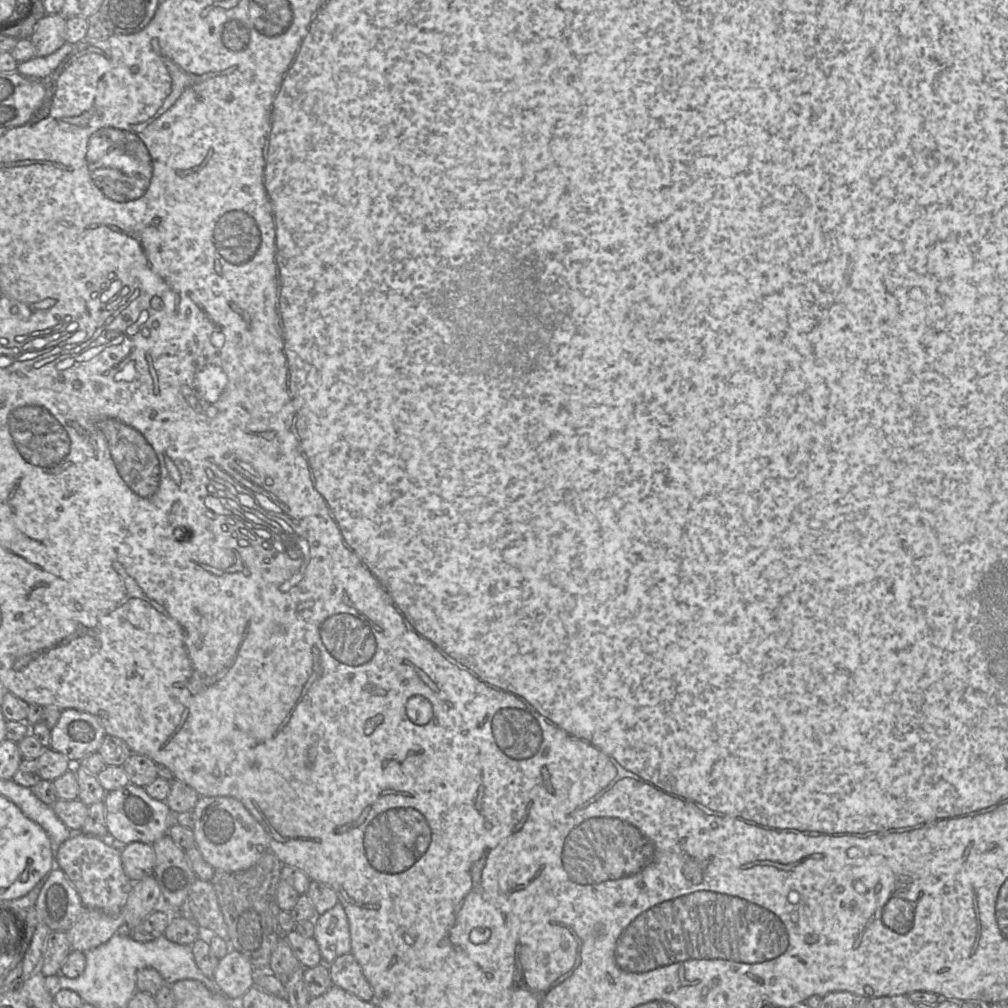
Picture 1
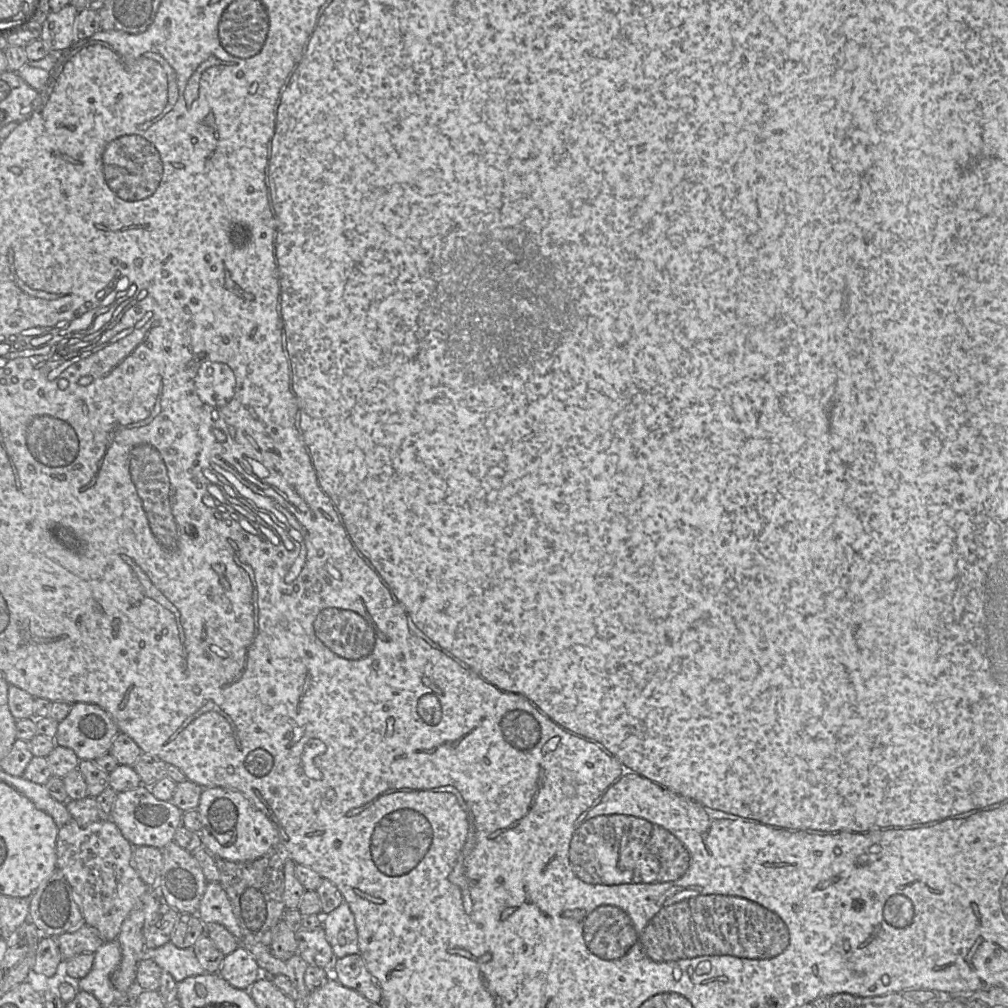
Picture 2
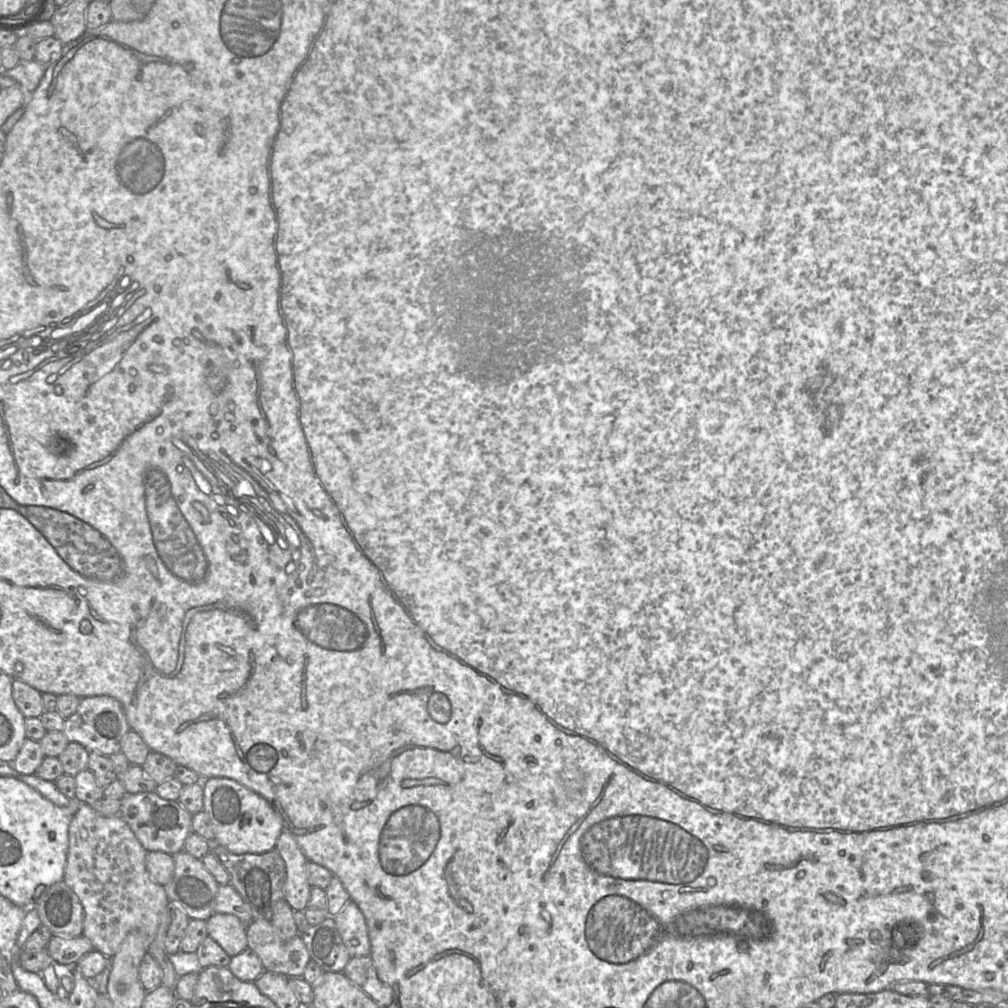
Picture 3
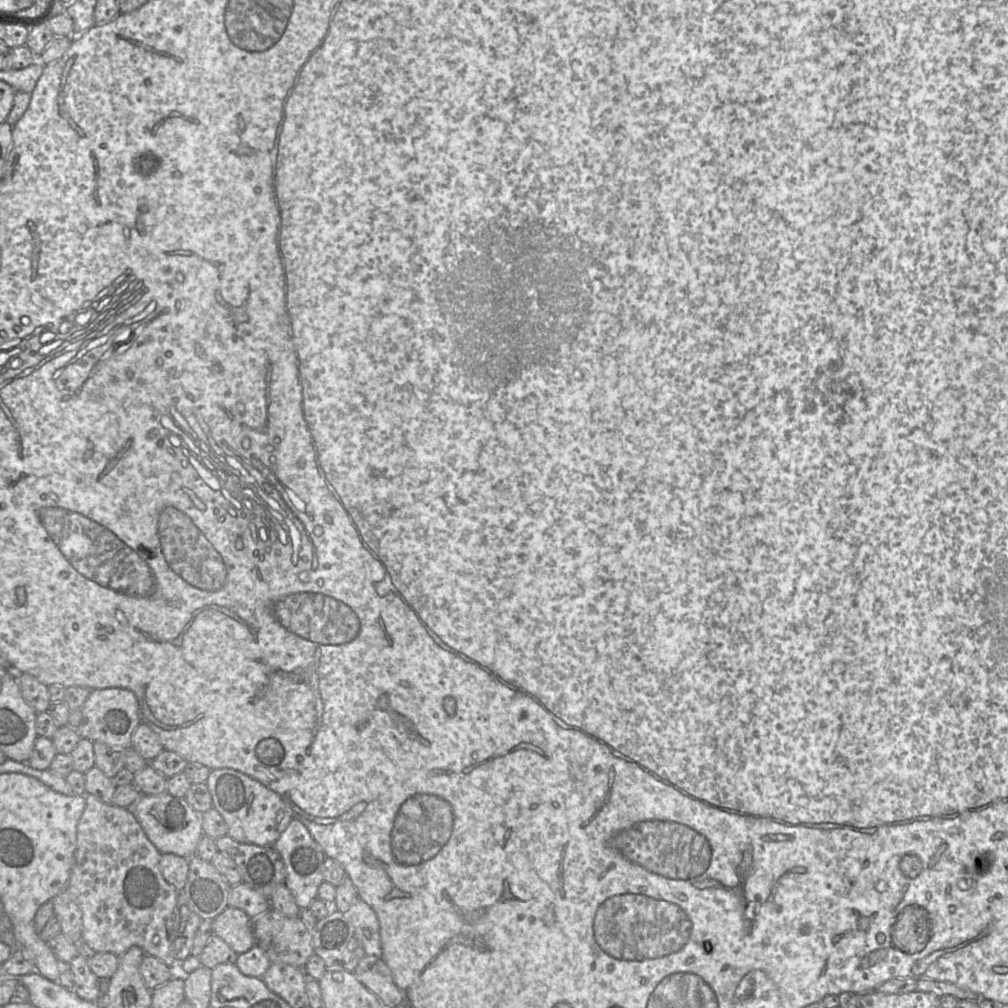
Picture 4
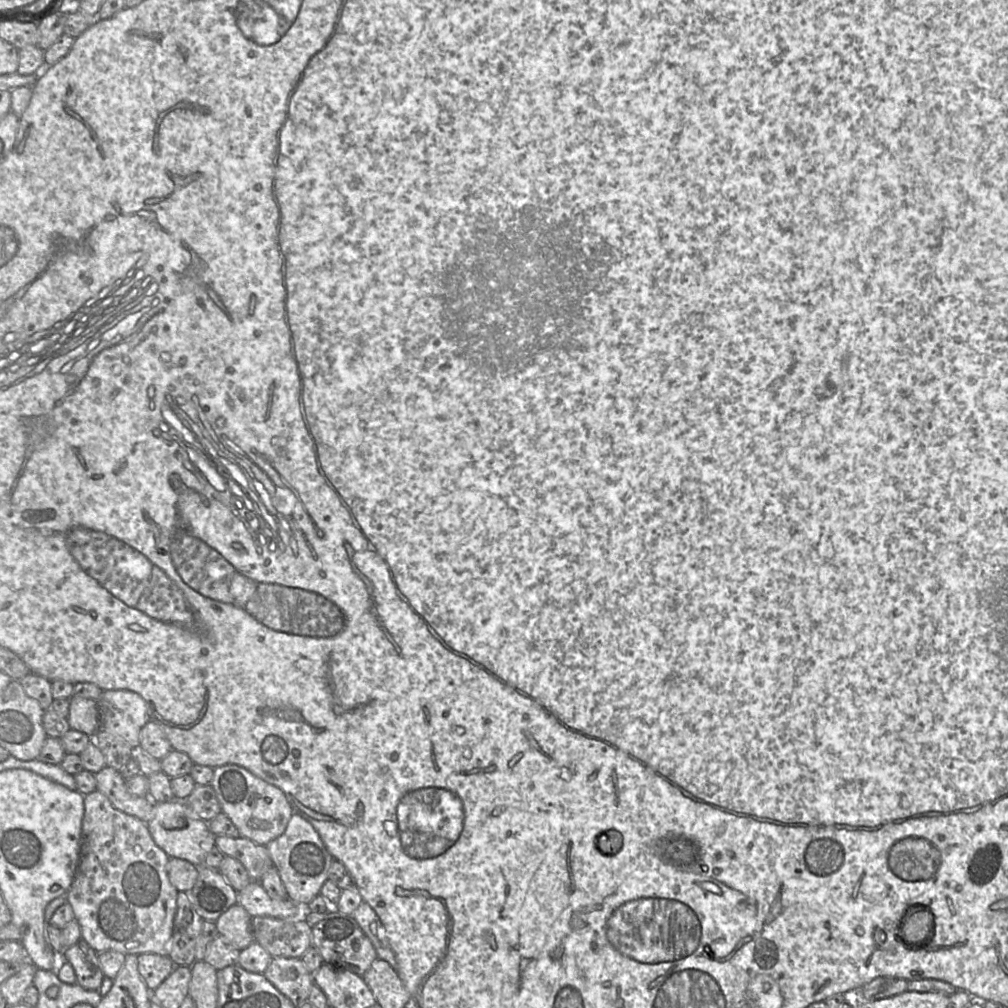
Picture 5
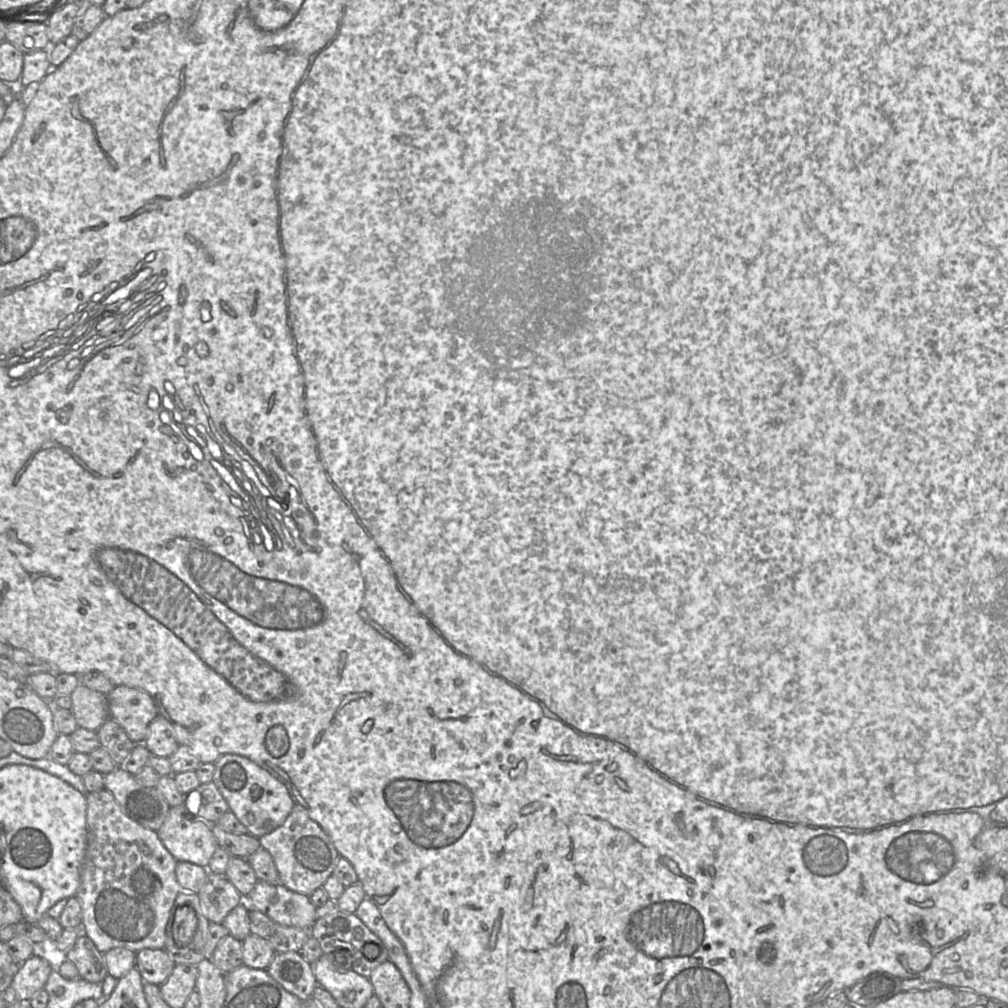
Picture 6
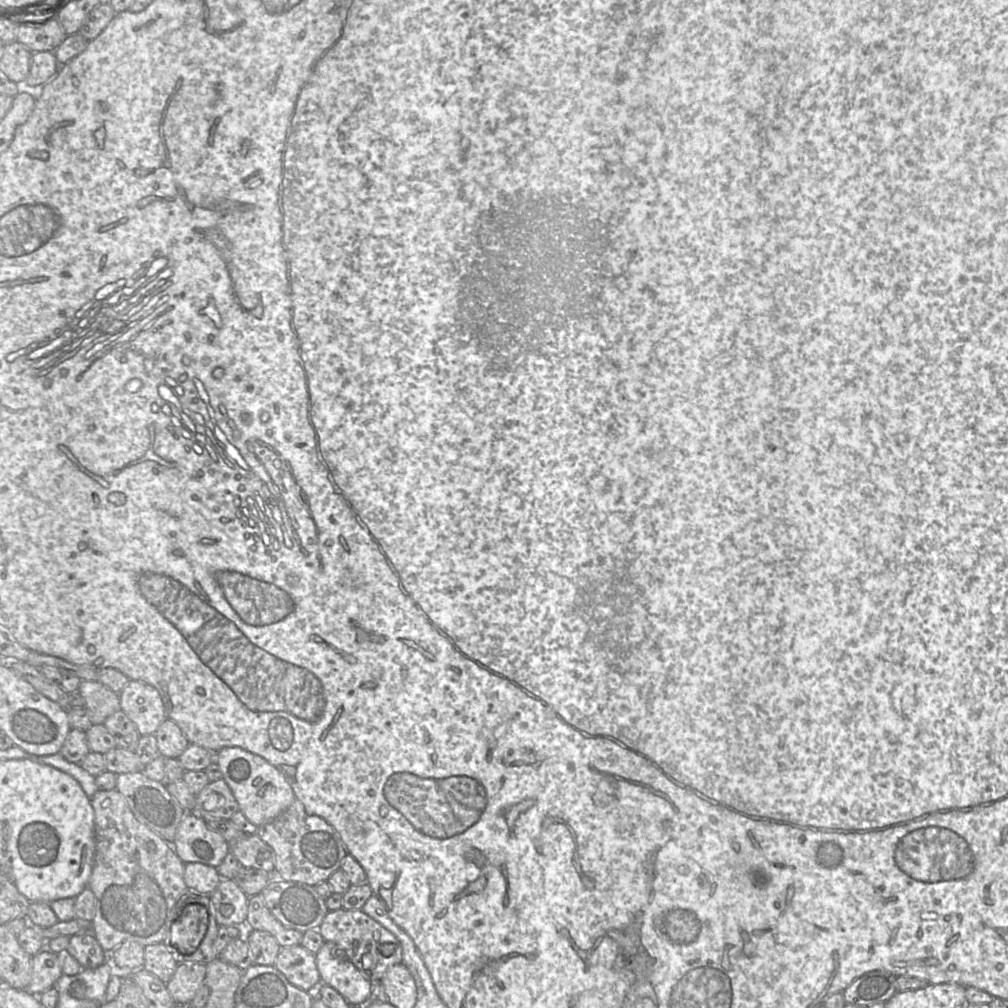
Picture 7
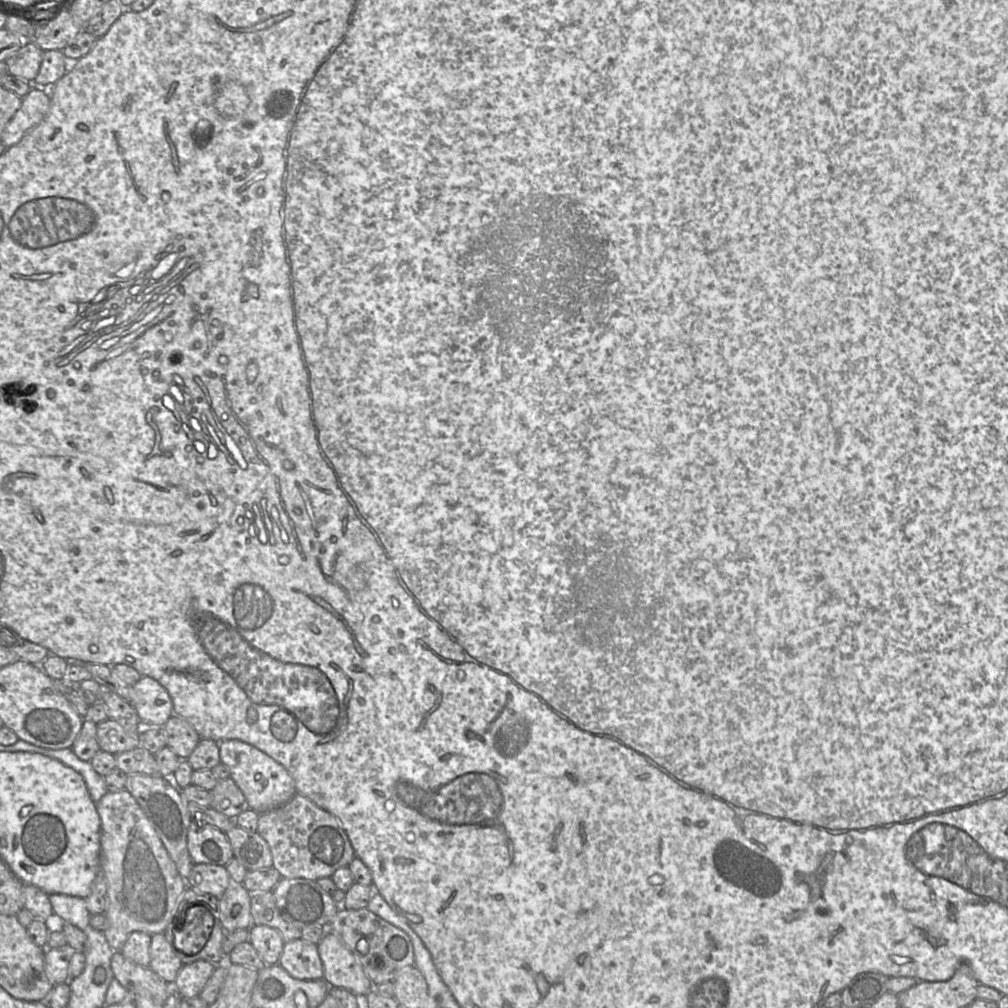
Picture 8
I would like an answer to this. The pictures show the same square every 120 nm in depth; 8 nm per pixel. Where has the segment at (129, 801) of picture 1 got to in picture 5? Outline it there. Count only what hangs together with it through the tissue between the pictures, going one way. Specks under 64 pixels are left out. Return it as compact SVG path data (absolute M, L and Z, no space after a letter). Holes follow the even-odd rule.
M171 800L155 803L153 818L146 823L155 844L169 858L179 858L189 861L195 866L205 865L205 857L214 844L214 835L210 832L206 821L198 817L190 809L185 800Z

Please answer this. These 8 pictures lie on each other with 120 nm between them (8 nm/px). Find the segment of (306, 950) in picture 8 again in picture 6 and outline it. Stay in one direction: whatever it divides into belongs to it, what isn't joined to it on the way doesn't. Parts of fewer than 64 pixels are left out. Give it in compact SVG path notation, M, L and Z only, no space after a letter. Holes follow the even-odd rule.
M299 952L276 953L266 970L286 991L301 1001L311 997L317 985L311 964Z

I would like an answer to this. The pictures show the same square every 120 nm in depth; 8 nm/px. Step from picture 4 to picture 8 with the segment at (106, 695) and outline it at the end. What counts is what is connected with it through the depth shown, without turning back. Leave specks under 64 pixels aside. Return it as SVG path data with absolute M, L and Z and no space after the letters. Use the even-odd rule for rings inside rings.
M142 676L131 686L130 703L142 727L161 727L173 715L173 702L167 690L155 679Z

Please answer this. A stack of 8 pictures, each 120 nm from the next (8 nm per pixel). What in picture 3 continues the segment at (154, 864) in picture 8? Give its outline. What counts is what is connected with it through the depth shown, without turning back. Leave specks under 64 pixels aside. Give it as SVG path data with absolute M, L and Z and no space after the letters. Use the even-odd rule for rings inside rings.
M87 803L80 804L73 816L68 837L69 847L63 879L82 904L82 935L91 941L94 950L112 959L129 932L143 932L147 938L147 952L154 957L162 970L162 985L174 990L179 976L164 943L157 937L161 916L169 899L164 886L155 883L147 872L147 851L119 815L99 815Z

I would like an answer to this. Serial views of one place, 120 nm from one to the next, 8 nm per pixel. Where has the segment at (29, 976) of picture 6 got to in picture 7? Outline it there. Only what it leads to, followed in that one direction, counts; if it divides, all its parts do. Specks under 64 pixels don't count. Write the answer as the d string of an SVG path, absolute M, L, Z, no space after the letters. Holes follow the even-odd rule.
M49 948L43 949L32 957L32 978L26 991L39 997L52 988L62 975L58 955Z

